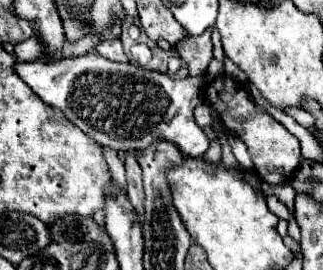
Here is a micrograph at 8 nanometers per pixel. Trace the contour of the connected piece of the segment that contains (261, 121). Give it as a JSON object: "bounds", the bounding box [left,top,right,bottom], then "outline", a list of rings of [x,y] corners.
{"bounds":[206,77,302,185],"outline":[[[230,77],[214,79],[208,85],[206,101],[210,101],[210,105],[216,109],[216,113],[220,115],[220,119],[224,123],[224,127],[228,131],[236,133],[246,143],[256,173],[264,181],[268,181],[272,185],[284,183],[300,167],[300,161],[302,161],[302,157],[300,157],[300,141],[294,135],[290,135],[272,115],[268,115],[264,109],[260,109],[252,101],[252,97],[248,97],[246,89],[240,87],[238,83],[234,83],[234,79],[230,79]]]}

